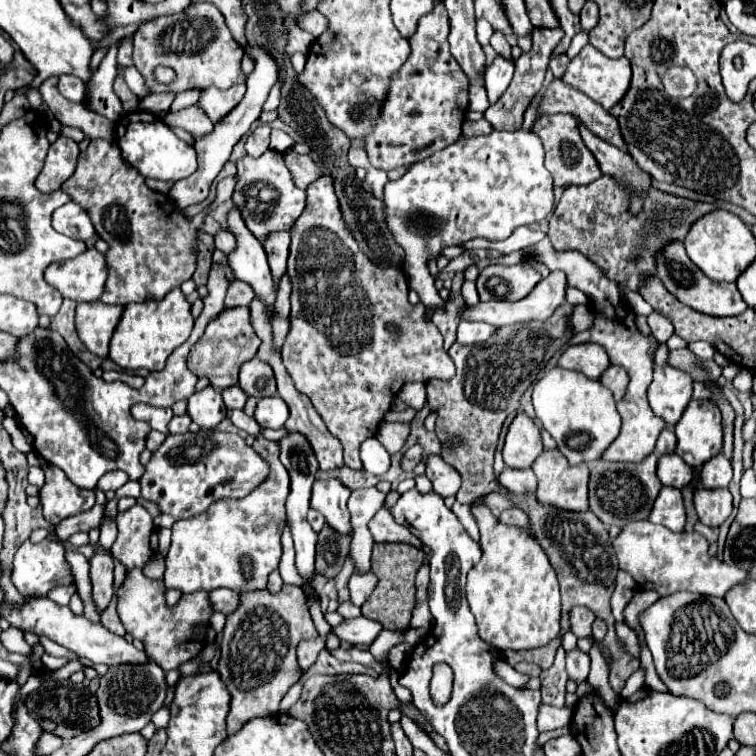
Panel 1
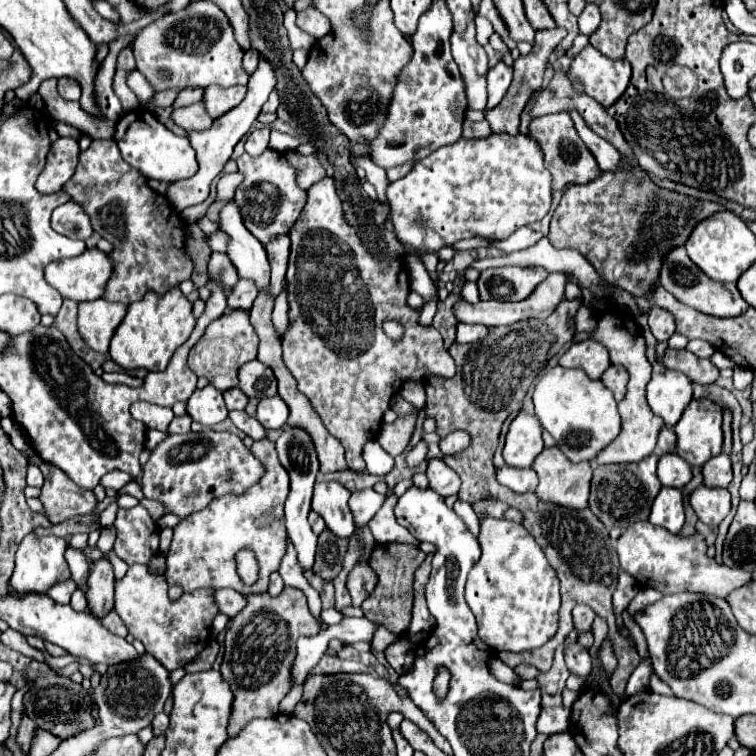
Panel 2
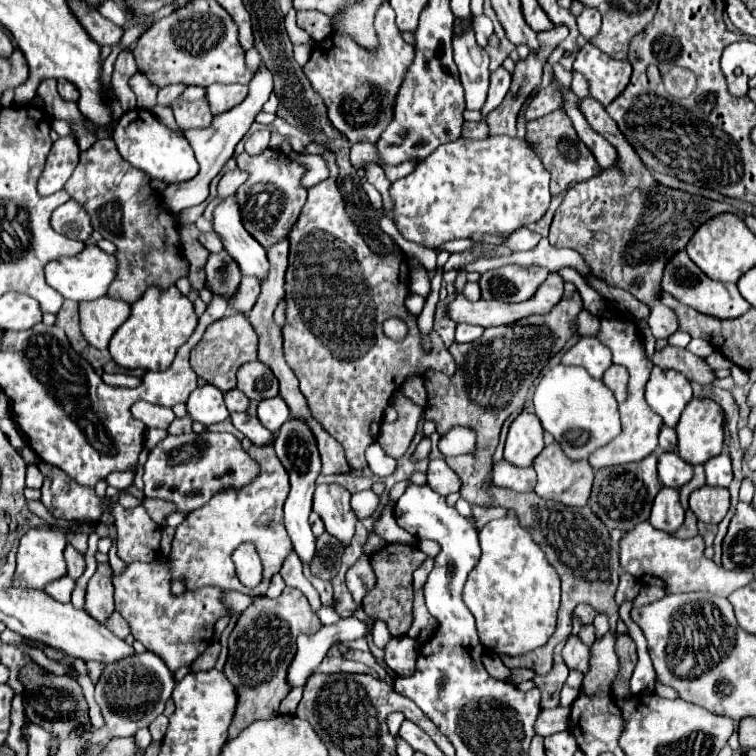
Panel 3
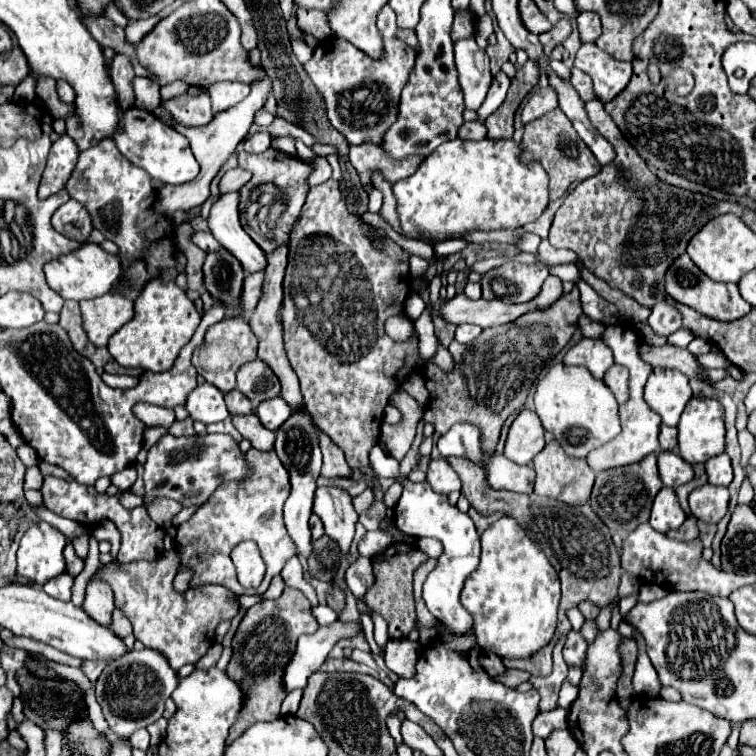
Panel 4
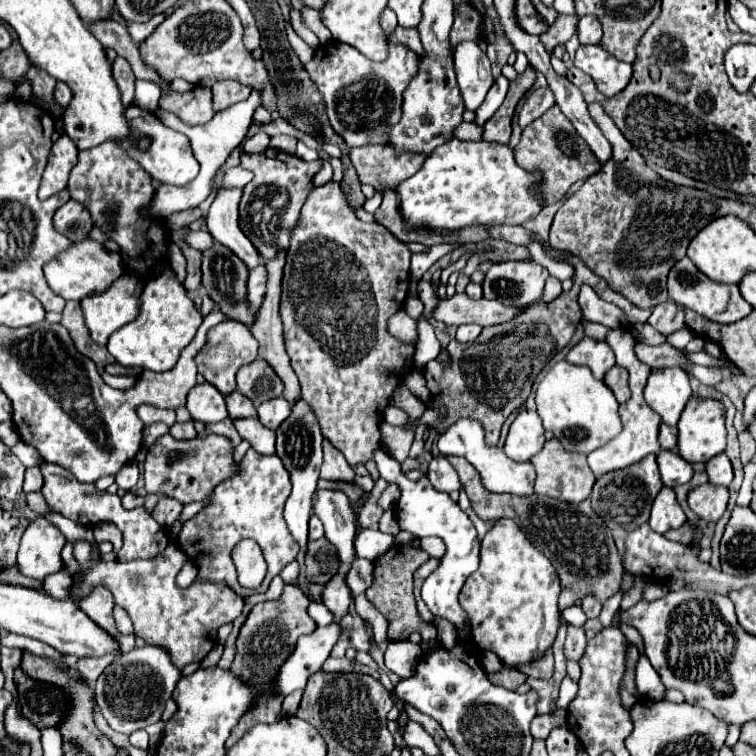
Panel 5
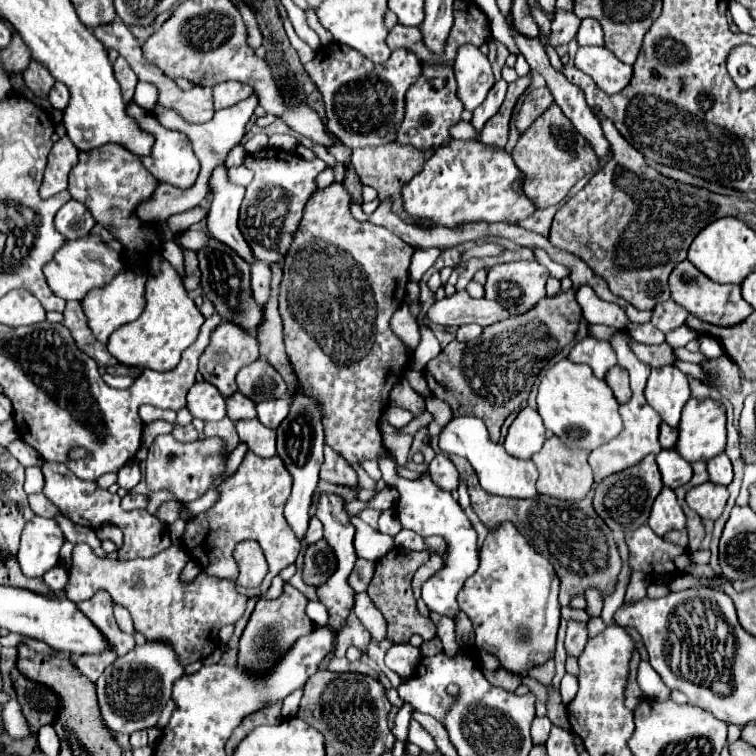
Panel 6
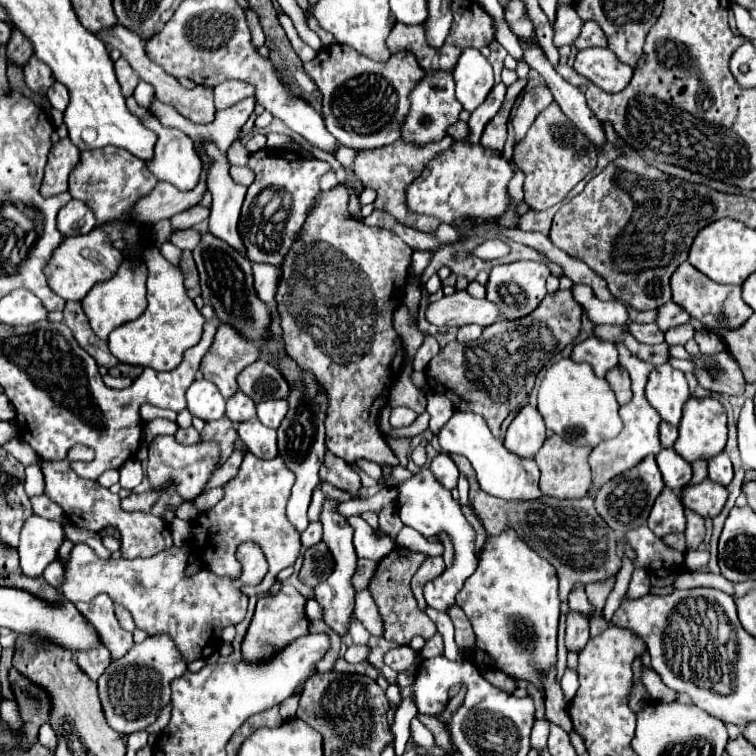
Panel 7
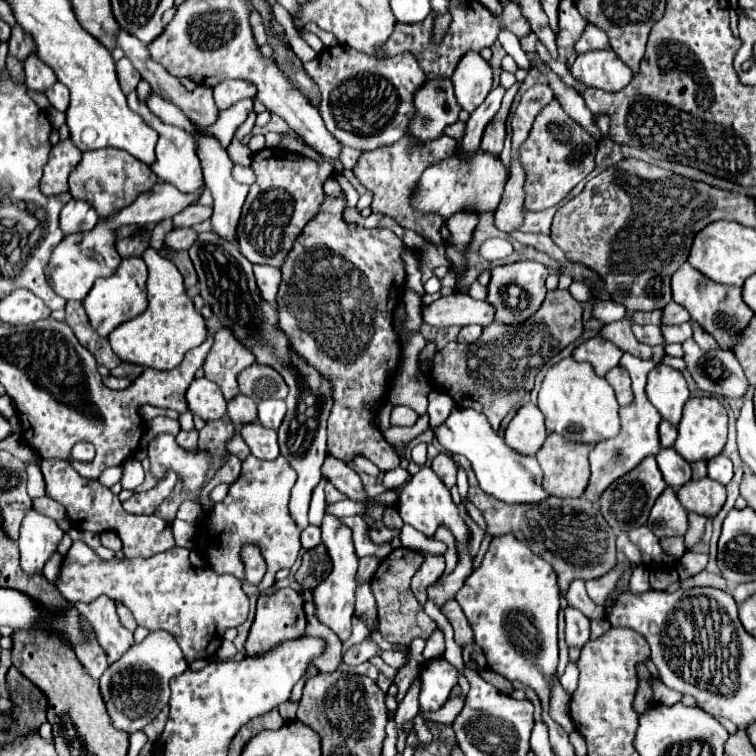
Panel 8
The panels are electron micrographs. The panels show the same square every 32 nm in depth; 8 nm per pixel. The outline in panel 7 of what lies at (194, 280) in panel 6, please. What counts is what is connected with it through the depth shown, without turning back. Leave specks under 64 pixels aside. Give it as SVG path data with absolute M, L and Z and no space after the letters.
M190 252L182 254L180 266L182 266L182 274L184 274L184 286L186 288L198 286L198 270L196 270L196 264L194 264L194 258Z

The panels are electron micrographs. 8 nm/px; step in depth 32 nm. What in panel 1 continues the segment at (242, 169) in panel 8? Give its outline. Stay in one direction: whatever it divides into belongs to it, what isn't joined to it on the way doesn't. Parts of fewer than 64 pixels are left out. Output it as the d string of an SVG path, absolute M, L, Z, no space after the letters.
M90 140L86 152L80 154L74 174L62 184L62 190L80 204L92 218L96 234L108 242L106 266L108 280L100 302L126 306L128 302L162 300L172 288L190 280L198 258L198 232L204 218L224 200L232 196L234 176L218 184L216 200L200 214L188 218L176 202L150 190L140 172L122 162L116 142Z

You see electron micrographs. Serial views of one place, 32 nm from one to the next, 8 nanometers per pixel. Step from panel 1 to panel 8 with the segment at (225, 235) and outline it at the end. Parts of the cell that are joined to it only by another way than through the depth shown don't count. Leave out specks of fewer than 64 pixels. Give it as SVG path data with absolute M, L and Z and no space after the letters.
M178 228L166 236L166 244L172 246L174 250L190 250L192 244L196 242L196 236L198 234L192 228Z

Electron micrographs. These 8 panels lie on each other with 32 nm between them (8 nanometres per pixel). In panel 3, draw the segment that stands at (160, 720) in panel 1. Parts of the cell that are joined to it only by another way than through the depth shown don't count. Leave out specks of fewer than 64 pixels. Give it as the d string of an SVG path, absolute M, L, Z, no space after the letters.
M159 715L149 726L152 742L162 740L169 725L169 719L164 715Z

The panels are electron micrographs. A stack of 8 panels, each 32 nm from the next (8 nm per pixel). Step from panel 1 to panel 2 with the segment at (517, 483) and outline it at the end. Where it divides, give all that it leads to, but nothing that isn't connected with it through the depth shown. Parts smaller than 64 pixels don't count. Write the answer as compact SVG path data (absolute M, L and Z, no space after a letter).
M504 466L496 472L496 478L502 486L508 486L510 490L518 492L518 494L524 494L524 492L534 492L536 486L538 486L538 476L532 468L526 468L526 470L520 470L520 468L510 468L510 466Z

